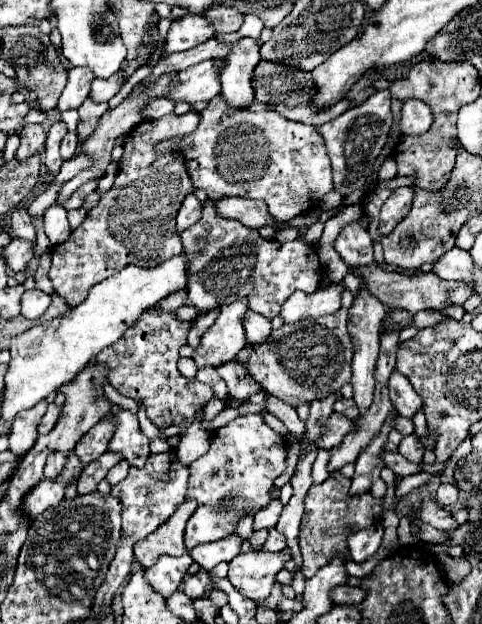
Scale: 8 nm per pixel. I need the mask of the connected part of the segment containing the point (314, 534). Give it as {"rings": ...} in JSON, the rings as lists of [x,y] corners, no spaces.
{"rings":[[[336,472],[326,482],[312,486],[304,498],[304,518],[300,524],[298,540],[300,540],[300,552],[304,556],[302,574],[306,578],[312,578],[332,558],[350,560],[348,536],[380,522],[382,498],[374,498],[372,494],[350,496],[348,488],[350,488],[350,480],[344,478],[340,472]]]}

